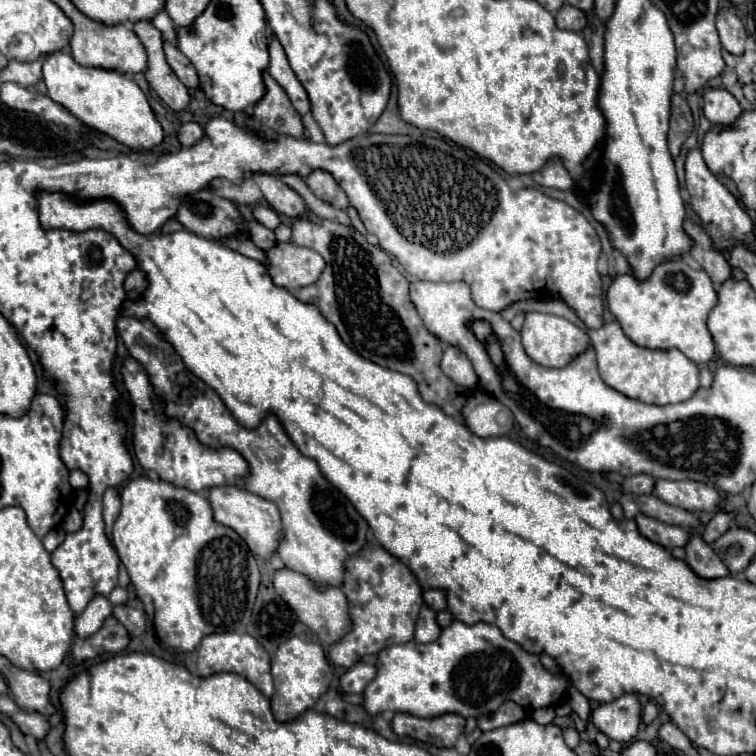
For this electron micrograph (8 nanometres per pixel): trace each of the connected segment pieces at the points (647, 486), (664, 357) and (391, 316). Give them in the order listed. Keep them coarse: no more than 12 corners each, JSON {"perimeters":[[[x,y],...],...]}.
{"perimeters":[[[632,475],[622,481],[622,493],[652,493],[650,475]],[[616,321],[588,331],[608,387],[656,405],[690,399],[698,365],[638,347]],[[328,219],[290,241],[326,261],[296,297],[350,349],[460,419],[442,345],[390,255]]]}

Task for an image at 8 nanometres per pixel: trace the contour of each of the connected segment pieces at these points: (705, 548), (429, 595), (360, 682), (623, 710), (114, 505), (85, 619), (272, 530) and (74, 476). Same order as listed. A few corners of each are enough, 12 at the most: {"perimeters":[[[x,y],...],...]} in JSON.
{"perimeters":[[[698,533],[686,543],[686,563],[704,579],[730,575]],[[424,591],[424,603],[432,611],[446,607],[444,591]],[[356,663],[340,677],[342,693],[362,693],[376,665]],[[634,693],[592,711],[606,737],[628,743],[636,737],[642,705]],[[110,487],[104,493],[104,521],[112,539],[112,523],[120,513],[120,493]],[[94,597],[76,615],[76,635],[94,635],[110,615],[112,603]],[[240,485],[208,489],[214,521],[268,559],[282,537],[274,503]],[[70,471],[69,483],[74,489],[87,489],[87,475]]]}

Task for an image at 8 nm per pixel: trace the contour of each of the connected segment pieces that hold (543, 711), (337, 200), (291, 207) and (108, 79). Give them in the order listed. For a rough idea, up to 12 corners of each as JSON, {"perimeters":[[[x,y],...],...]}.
{"perimeters":[[[553,707],[535,709],[531,718],[540,721],[541,725],[553,722]],[[314,169],[304,181],[318,199],[348,207],[346,193],[328,171]],[[252,175],[274,211],[296,219],[304,199],[278,175]],[[44,61],[48,97],[130,149],[164,129],[120,71]]]}

